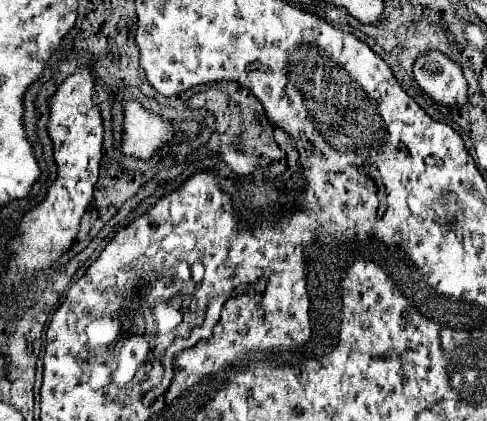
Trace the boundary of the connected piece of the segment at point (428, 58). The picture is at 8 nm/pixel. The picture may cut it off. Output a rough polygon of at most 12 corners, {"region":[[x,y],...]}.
{"region":[[439,51],[413,63],[417,85],[443,107],[469,103],[459,63]]}

